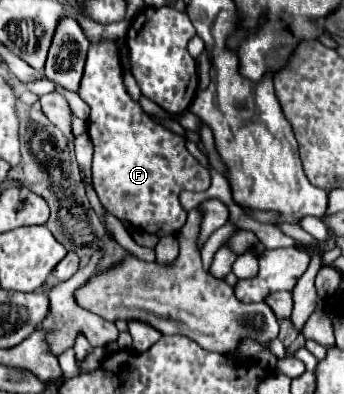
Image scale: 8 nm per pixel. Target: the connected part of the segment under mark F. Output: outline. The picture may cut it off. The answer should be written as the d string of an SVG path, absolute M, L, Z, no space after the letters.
M114 41L90 43L88 61L78 95L90 107L88 135L94 143L92 157L92 185L98 193L100 203L114 213L118 219L126 219L130 225L148 231L152 235L176 235L186 221L186 211L182 209L178 195L180 191L206 191L210 187L210 173L196 157L192 157L184 145L184 137L172 133L170 129L152 121L150 115L128 95L124 85L124 73L120 65L120 55Z

